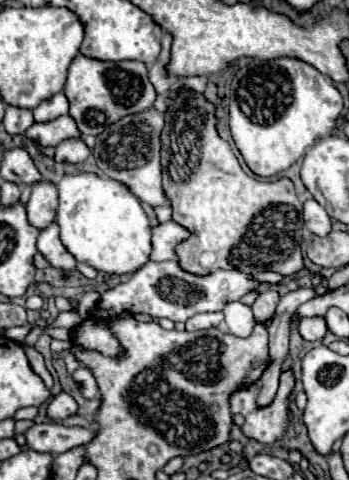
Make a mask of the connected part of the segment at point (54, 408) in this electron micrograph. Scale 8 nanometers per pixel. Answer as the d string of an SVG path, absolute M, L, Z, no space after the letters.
M62 391L56 397L52 397L52 401L48 403L46 413L52 421L62 421L62 419L68 419L68 417L76 415L76 409L78 409L76 401L68 393Z

